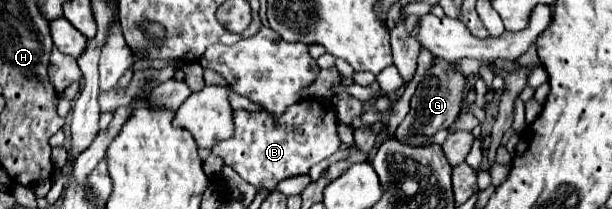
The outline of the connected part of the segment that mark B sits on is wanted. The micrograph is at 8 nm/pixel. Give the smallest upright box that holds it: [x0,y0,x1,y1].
[212,99,340,191]

